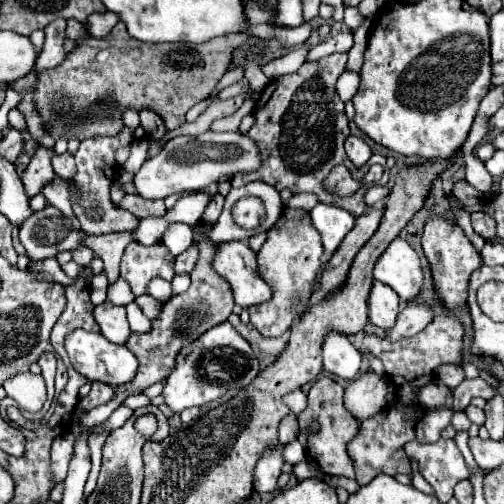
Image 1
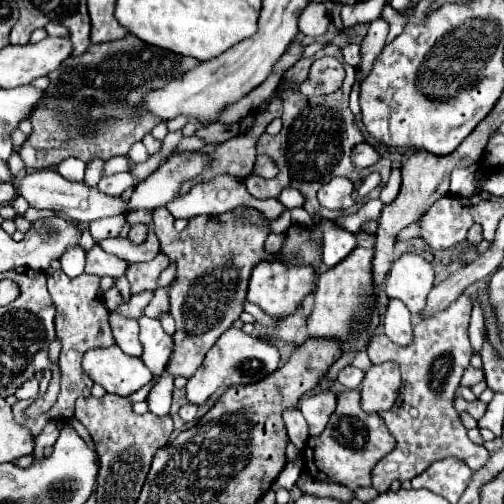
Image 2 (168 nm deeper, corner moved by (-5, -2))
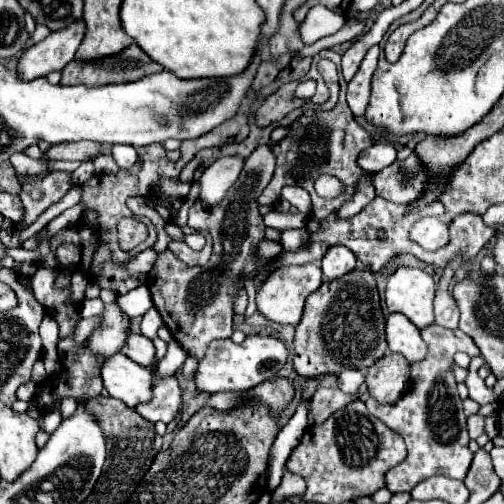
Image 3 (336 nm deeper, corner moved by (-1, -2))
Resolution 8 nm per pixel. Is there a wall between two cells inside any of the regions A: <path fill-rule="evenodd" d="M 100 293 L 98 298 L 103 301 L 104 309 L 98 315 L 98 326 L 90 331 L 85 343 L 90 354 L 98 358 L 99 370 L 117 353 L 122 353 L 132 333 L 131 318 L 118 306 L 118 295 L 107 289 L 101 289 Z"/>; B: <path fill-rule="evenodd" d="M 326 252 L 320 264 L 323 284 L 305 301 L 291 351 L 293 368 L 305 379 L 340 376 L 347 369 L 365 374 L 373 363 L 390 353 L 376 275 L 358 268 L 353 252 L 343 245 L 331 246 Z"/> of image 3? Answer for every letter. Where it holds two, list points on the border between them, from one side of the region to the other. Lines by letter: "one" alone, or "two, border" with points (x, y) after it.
A: one
B: two, border (357, 268), (350, 270), (344, 276), (324, 281)

